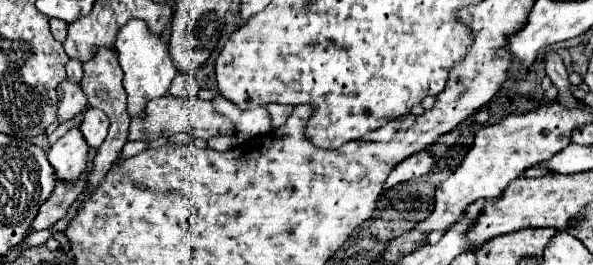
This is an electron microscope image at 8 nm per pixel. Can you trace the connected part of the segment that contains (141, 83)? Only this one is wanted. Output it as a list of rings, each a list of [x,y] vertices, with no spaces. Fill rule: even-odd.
[[[131,20],[123,26],[123,30],[119,30],[115,50],[119,56],[119,66],[123,70],[123,88],[127,92],[127,112],[131,118],[143,118],[147,102],[167,94],[169,84],[177,74],[177,68],[169,58],[167,44],[163,44],[157,34],[151,34],[151,30],[147,30],[145,22],[141,20]]]

